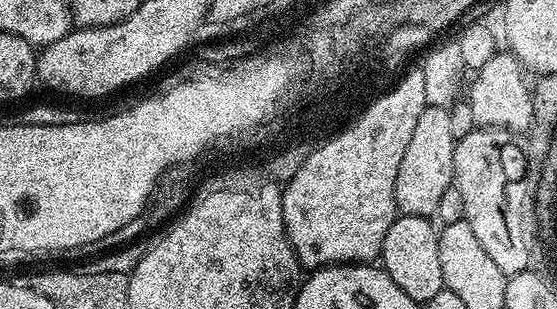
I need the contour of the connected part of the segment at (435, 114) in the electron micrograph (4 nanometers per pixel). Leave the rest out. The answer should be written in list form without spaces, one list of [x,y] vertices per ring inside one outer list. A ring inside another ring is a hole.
[[[427,104],[413,126],[413,135],[405,147],[405,156],[401,159],[401,167],[397,171],[395,202],[400,214],[428,219],[435,217],[437,206],[441,203],[445,191],[449,191],[449,187],[455,184],[453,151],[456,140],[450,108],[445,105]]]

